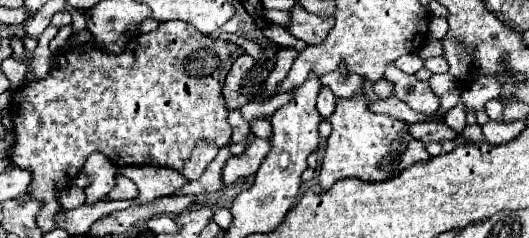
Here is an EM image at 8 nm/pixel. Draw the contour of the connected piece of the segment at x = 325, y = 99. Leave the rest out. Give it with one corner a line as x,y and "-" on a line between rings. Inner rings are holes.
322,86
320,94
318,94
318,112
320,112
324,118
328,118
328,116
334,112
334,102
336,102
336,98
334,98
332,90
330,90
328,86

